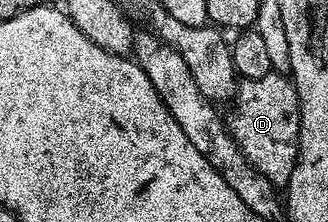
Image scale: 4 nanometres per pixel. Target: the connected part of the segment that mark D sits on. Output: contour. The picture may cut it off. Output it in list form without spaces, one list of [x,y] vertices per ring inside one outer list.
[[[268,72],[258,80],[241,80],[231,100],[233,113],[227,116],[227,131],[247,162],[274,186],[283,186],[291,178],[297,161],[299,142],[299,98],[288,75]]]

